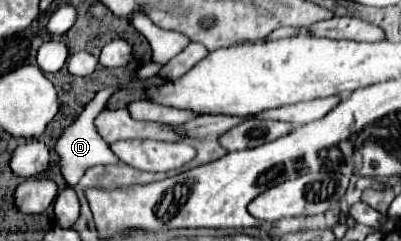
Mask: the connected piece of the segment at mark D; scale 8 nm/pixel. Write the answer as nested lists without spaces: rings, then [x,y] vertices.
[[[109,87],[96,92],[92,102],[84,108],[84,112],[72,122],[68,124],[62,134],[58,136],[56,144],[54,144],[54,152],[58,154],[58,166],[62,170],[62,176],[68,184],[72,184],[72,188],[76,188],[76,184],[84,176],[84,172],[92,166],[100,166],[100,164],[118,164],[120,160],[112,154],[112,150],[108,150],[108,144],[102,140],[102,136],[98,134],[96,126],[94,126],[94,118],[96,114],[104,108],[106,100],[110,98],[115,92],[118,91],[117,87]]]

